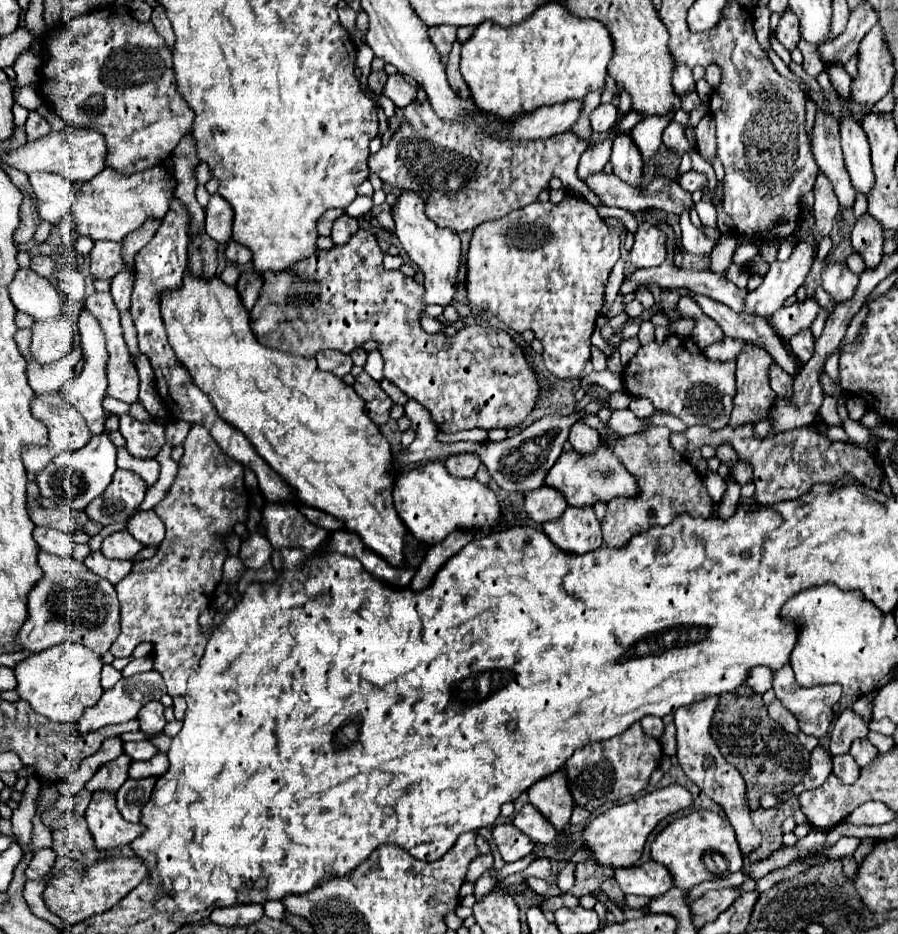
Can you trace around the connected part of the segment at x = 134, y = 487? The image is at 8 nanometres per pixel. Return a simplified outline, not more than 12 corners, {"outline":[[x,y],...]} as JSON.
{"outline":[[116,470],[106,492],[86,506],[102,526],[138,510],[148,484]]}

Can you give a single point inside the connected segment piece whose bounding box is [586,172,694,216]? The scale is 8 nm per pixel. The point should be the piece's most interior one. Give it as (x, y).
(663, 193)

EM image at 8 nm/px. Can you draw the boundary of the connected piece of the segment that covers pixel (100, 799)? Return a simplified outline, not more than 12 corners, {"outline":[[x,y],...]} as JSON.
{"outline":[[92,794],[84,818],[98,850],[144,834],[122,818],[116,798]]}

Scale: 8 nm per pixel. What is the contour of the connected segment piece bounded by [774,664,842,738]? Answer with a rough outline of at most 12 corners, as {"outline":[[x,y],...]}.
{"outline":[[790,664],[774,692],[804,734],[826,736],[840,684],[800,688]]}

